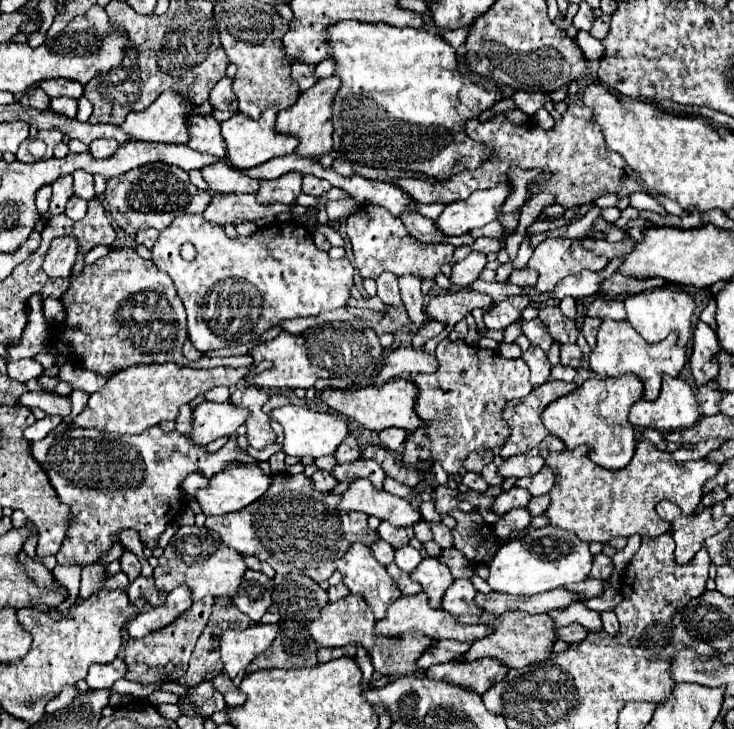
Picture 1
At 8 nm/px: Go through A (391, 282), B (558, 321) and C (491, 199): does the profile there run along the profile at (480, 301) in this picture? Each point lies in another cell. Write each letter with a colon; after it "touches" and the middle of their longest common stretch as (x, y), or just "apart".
A: apart
B: apart
C: apart

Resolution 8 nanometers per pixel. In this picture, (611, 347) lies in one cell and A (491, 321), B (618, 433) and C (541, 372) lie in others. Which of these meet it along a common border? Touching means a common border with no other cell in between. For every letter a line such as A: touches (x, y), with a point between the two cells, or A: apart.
A: apart
B: touches (624, 374)
C: apart

